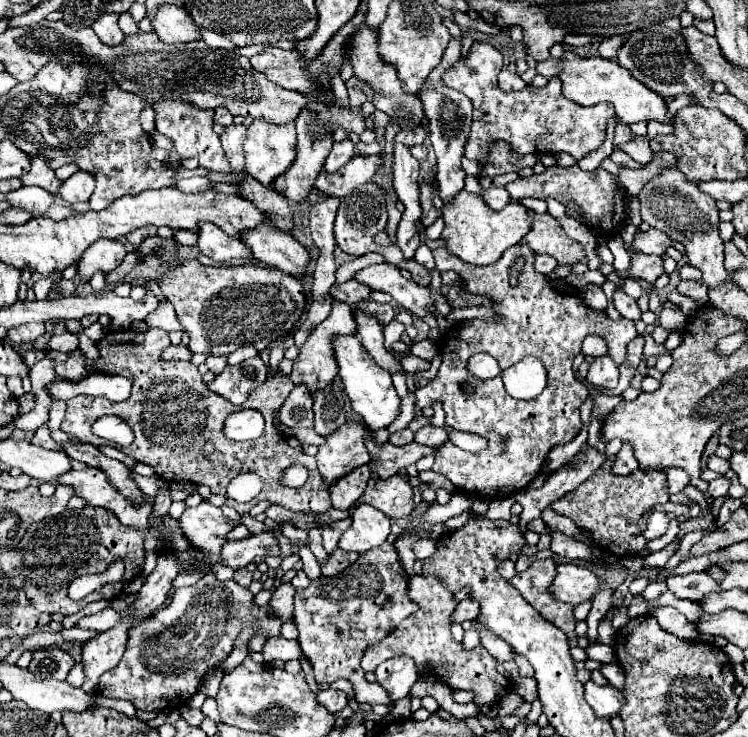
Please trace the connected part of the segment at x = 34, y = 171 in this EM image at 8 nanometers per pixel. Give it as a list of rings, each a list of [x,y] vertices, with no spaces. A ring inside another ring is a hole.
[[[34,155],[30,157],[30,173],[26,177],[20,177],[22,185],[38,185],[48,189],[50,193],[56,193],[60,187],[60,179],[54,175],[54,169],[50,167],[48,159],[44,155]]]

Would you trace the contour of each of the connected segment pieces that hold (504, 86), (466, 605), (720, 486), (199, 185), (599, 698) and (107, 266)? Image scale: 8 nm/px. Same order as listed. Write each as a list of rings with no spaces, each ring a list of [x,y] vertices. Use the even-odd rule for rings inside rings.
[[[502,69],[500,75],[498,75],[498,83],[500,83],[500,89],[502,91],[522,91],[526,87],[526,83],[512,71],[508,69]]]
[[[464,599],[464,601],[460,601],[460,603],[456,605],[450,621],[452,621],[452,623],[462,623],[462,621],[466,621],[466,619],[474,621],[474,619],[478,617],[478,611],[480,611],[480,607],[478,607],[476,601],[472,601],[472,599],[466,601],[466,599]]]
[[[718,477],[714,481],[710,481],[710,487],[708,487],[708,493],[716,499],[716,497],[722,497],[726,495],[730,489],[730,479],[728,477]]]
[[[192,177],[192,179],[180,179],[176,183],[176,187],[180,191],[208,191],[210,189],[210,181],[202,179],[202,177]]]
[[[592,681],[584,685],[584,697],[590,703],[590,707],[594,707],[598,717],[606,717],[606,719],[610,719],[612,715],[618,715],[618,709],[622,709],[622,703],[626,703],[626,699],[622,697],[622,691],[618,691],[616,687],[612,685],[602,687]]]
[[[94,241],[90,249],[80,257],[78,261],[78,275],[88,281],[94,271],[112,271],[116,269],[126,255],[126,245],[124,241]]]

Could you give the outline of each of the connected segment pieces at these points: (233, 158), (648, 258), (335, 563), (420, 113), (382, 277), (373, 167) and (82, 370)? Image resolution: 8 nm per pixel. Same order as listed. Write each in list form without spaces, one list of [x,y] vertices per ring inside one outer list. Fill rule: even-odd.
[[[230,125],[226,127],[226,131],[222,133],[222,147],[226,151],[228,163],[232,167],[232,171],[242,171],[244,163],[246,163],[246,155],[244,155],[244,141],[246,141],[246,125]]]
[[[636,255],[632,257],[632,267],[630,271],[618,271],[620,277],[640,277],[648,283],[654,283],[660,275],[664,273],[662,269],[662,257],[654,257],[654,255]]]
[[[336,549],[336,551],[328,557],[326,565],[322,565],[322,575],[324,575],[324,577],[332,577],[332,575],[336,575],[336,573],[342,573],[342,571],[344,571],[346,567],[350,567],[358,557],[360,557],[358,553],[346,553],[346,551],[342,551],[342,549]]]
[[[360,25],[358,33],[352,39],[352,47],[350,47],[350,53],[348,53],[348,63],[352,63],[354,75],[358,79],[372,83],[372,87],[376,91],[372,103],[376,105],[376,109],[384,111],[392,121],[400,123],[402,129],[404,129],[404,125],[420,125],[424,121],[424,109],[422,109],[420,99],[416,95],[406,95],[402,91],[402,85],[400,85],[398,77],[396,77],[396,69],[392,69],[390,65],[384,65],[382,59],[378,57],[378,33],[376,33],[376,29]]]
[[[380,263],[364,267],[354,275],[356,281],[370,285],[372,289],[390,293],[404,309],[408,309],[416,317],[424,317],[426,313],[434,313],[434,297],[426,287],[416,285],[414,281],[402,277],[400,269],[392,263]]]
[[[368,155],[368,157],[352,157],[342,169],[334,173],[322,171],[318,175],[316,187],[324,195],[334,195],[334,197],[344,197],[350,191],[354,191],[360,185],[366,183],[376,183],[374,179],[380,173],[380,167],[384,165],[384,155]]]
[[[74,349],[68,353],[68,359],[64,363],[54,363],[56,375],[64,375],[70,381],[82,381],[90,375],[86,369],[86,355],[80,349]]]

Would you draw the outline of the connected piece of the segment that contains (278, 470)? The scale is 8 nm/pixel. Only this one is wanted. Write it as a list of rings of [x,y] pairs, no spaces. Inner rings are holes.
[[[126,329],[126,331],[110,331],[98,343],[96,349],[100,357],[92,365],[92,373],[106,373],[106,375],[124,375],[132,381],[132,393],[124,403],[116,403],[104,397],[90,397],[78,395],[66,401],[66,417],[62,421],[62,431],[76,437],[78,441],[92,443],[99,446],[119,445],[105,439],[96,439],[92,435],[92,423],[102,415],[116,415],[128,419],[128,425],[134,431],[134,441],[128,446],[121,446],[120,450],[130,453],[136,461],[150,465],[158,477],[164,481],[184,481],[184,483],[198,483],[208,485],[212,493],[226,495],[228,483],[240,473],[256,473],[264,481],[264,489],[260,495],[246,503],[246,513],[258,501],[270,501],[274,505],[282,505],[294,513],[308,513],[320,515],[332,507],[330,495],[326,485],[322,485],[322,475],[318,473],[316,465],[304,465],[308,469],[306,485],[298,489],[286,489],[282,485],[282,473],[292,465],[306,463],[308,457],[302,449],[292,449],[286,437],[274,427],[274,411],[280,409],[284,399],[290,395],[294,383],[282,373],[268,375],[268,381],[262,383],[246,401],[244,407],[238,407],[224,397],[210,393],[208,385],[202,381],[198,367],[192,361],[164,361],[162,353],[170,347],[168,333],[164,329],[148,329],[144,333]],[[240,409],[256,409],[266,419],[266,431],[256,441],[232,441],[224,435],[224,419]],[[214,441],[216,451],[210,457],[200,457],[202,443]]]

